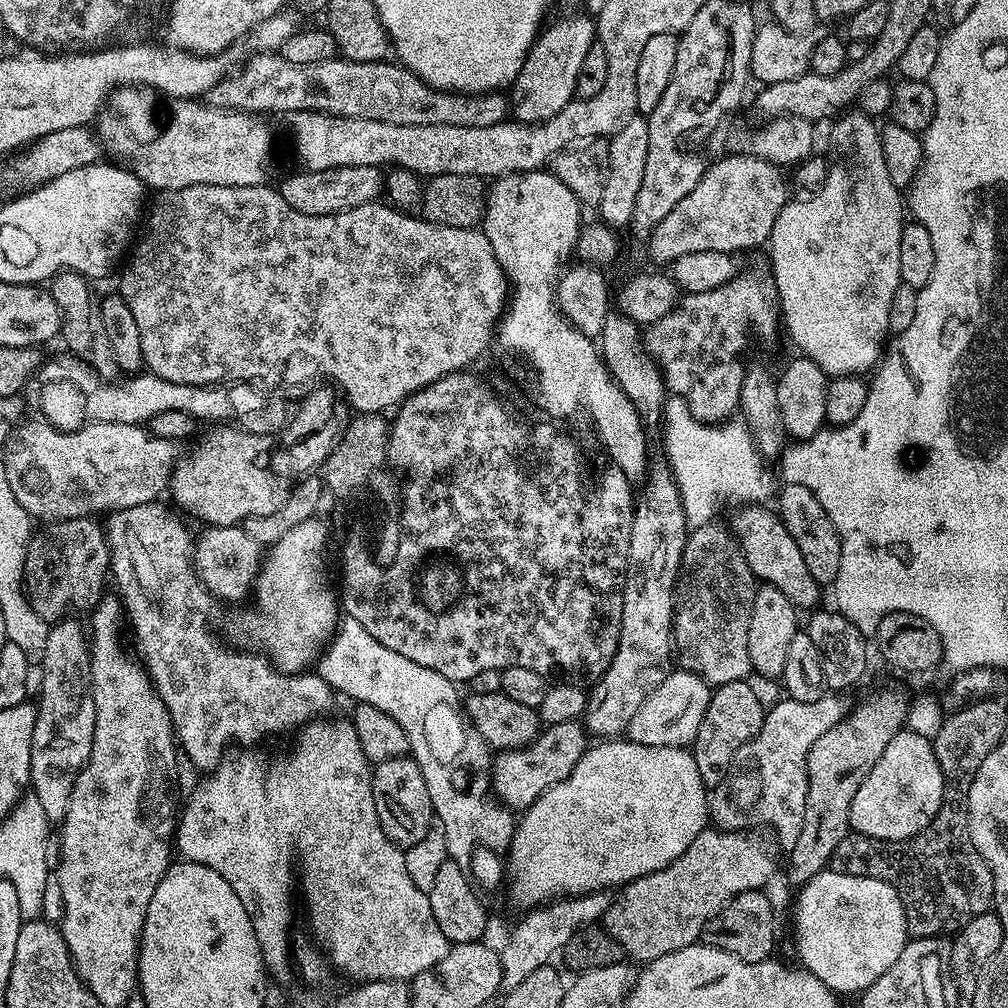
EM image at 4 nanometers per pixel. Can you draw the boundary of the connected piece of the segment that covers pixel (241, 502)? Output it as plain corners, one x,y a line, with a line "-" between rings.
216,426
213,428
216,429
193,450
190,456
181,455
177,459
176,467
172,469
170,496
176,499
176,504
182,511
189,512
192,516
197,516
202,522
201,525
211,526
213,528
230,528
250,518
253,512
260,512
260,472
256,472
256,468
252,468
252,452
256,452
256,448
260,448
260,436
250,436
247,432
242,432
235,426

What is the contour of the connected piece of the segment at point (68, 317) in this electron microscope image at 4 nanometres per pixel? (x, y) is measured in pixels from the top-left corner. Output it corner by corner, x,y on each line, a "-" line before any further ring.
59,272
50,281
50,291
60,311
60,330
62,341
69,353
86,362
100,379
112,382
121,375
118,362
114,362
114,350
110,350
110,342
106,338
106,330
102,330
102,318
97,301
92,301
92,292
88,289
89,281
77,272

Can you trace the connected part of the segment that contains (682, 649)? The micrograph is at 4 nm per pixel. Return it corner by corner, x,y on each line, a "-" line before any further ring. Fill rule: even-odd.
713,522
691,529
688,542
684,545
684,556
680,560
672,617
674,656
683,671
701,676
710,686
748,680
753,675
748,631
757,587
756,575
750,570
744,552
740,549
740,542
732,535
727,523

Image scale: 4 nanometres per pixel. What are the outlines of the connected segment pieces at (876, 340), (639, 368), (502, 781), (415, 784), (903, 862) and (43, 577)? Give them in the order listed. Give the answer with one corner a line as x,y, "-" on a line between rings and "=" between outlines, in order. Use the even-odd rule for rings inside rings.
848,110
843,113
831,125
832,128
832,148
836,151
836,161
827,165
828,173
823,184
811,193
809,200
789,199
787,205
780,212
780,216
774,218
774,228
768,239
766,251
772,255
770,267
772,277
778,290
780,299
780,311
782,313
782,324
788,327
788,336
797,344
799,351
803,355
809,356
827,374
827,376
858,376
875,369
882,353
886,348
886,341
889,339
888,319
890,318
890,298
894,298
894,290
898,290
900,285
900,271
898,270
898,257
900,244
902,242
902,230
906,223
906,200
901,189
890,182
890,174
886,170
886,158
882,158
882,142
880,141
880,131
875,124
873,117
863,110
=
609,311
606,326
602,326
598,337
598,351
608,373
616,385
624,391
628,401
636,408
637,415
645,425
659,425
662,420
662,409
666,399
664,375
655,360
644,350
641,329
632,320
621,316
619,311
=
579,719
547,726
533,744
527,744
525,748
509,748
495,753
490,764
491,791
505,808
526,809
547,788
552,788
558,782
565,780
570,770
578,766
582,754
588,751
589,747
589,733
584,731
=
402,755
375,765
372,769
372,793
380,825
391,844
406,850
414,846
414,842
426,838
434,824
434,813
426,790
426,778
422,778
422,770
415,760
=
951,802
941,805
940,813
910,840
879,840
855,834
842,838
842,842
838,842
838,850
834,850
830,868
834,872
849,872
851,876
878,878
894,886
904,907
908,934
912,938
955,934
963,924
970,922
970,918
978,918
978,914
989,911
994,904
992,872
970,842
965,809
=
96,518
57,520
41,527
44,529
41,532
39,529
29,542
24,567
24,588
28,592
29,602
44,620
57,622
73,614
80,614
76,612
91,613
105,595
104,579
109,579
112,555
108,549
108,533
101,521
100,524
98,521

